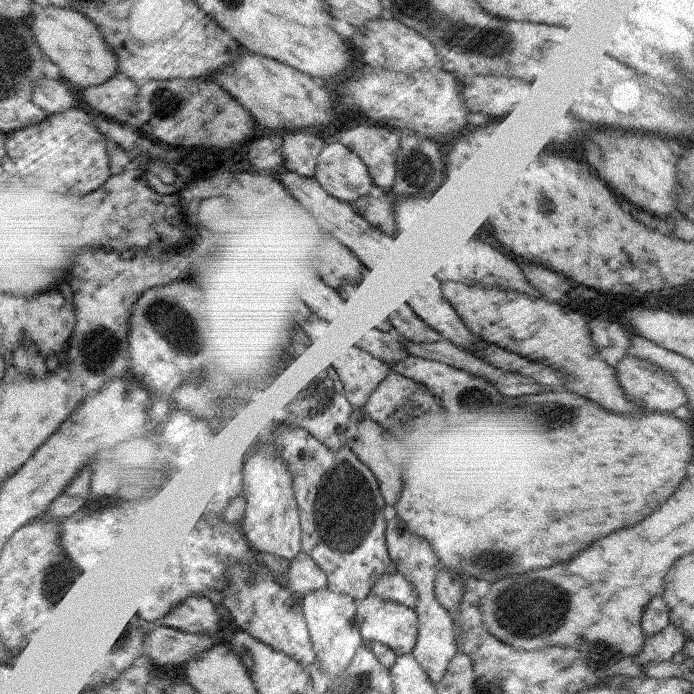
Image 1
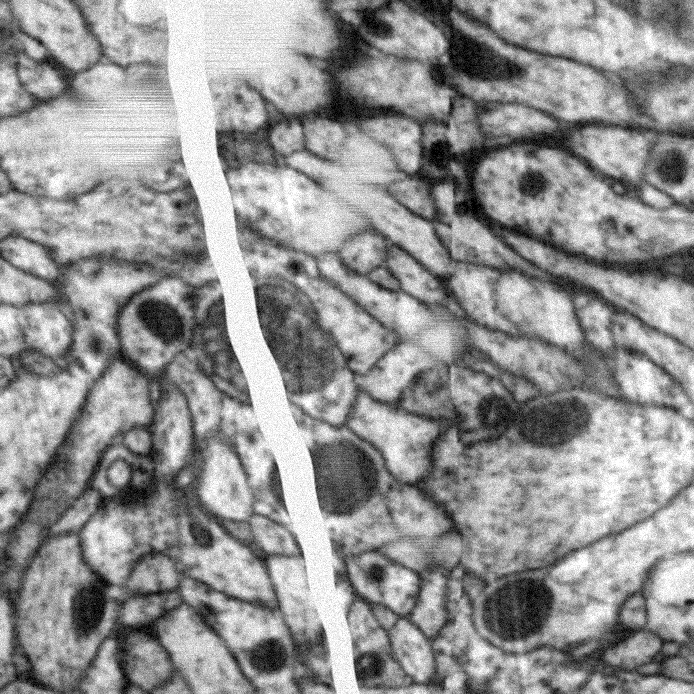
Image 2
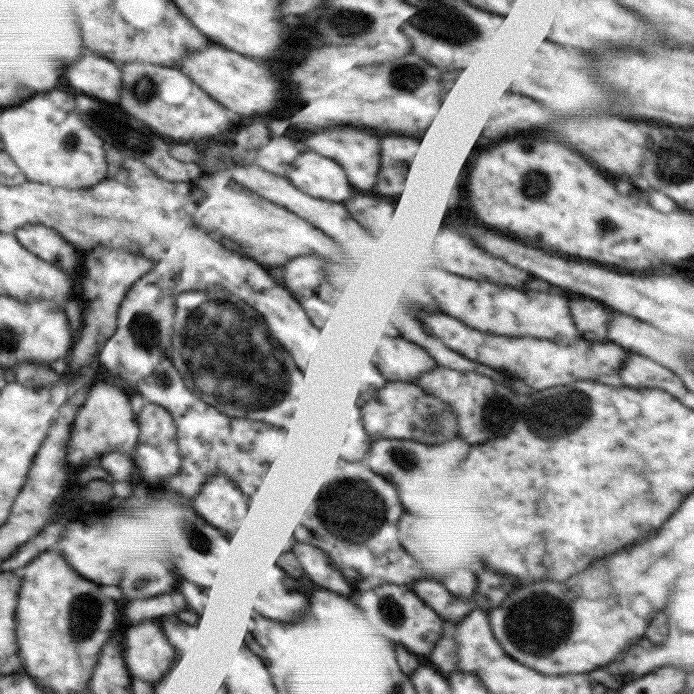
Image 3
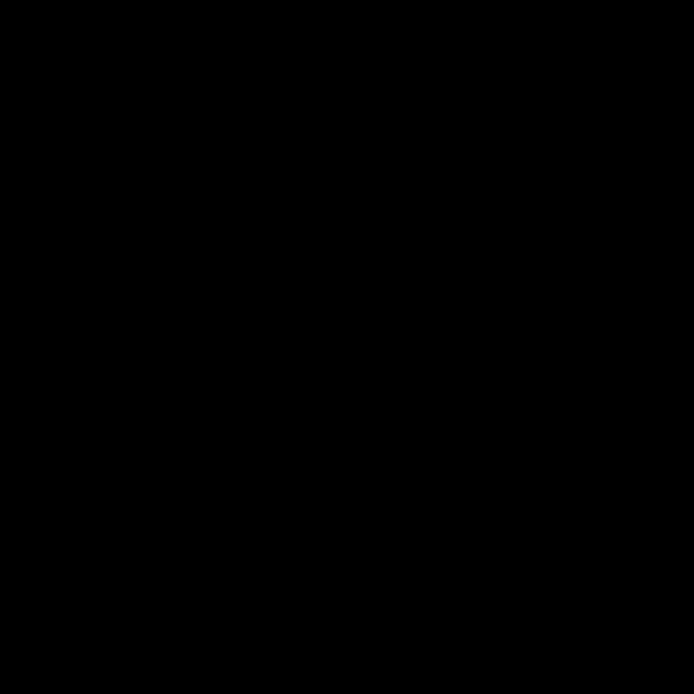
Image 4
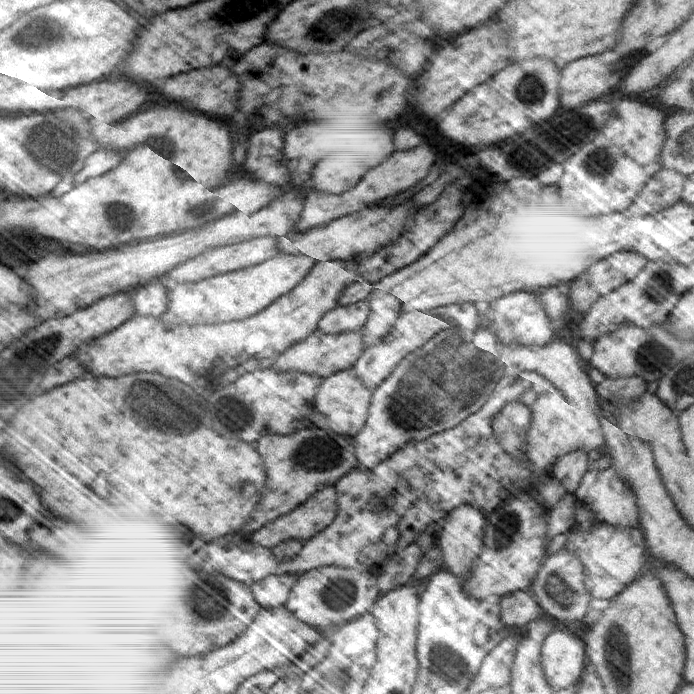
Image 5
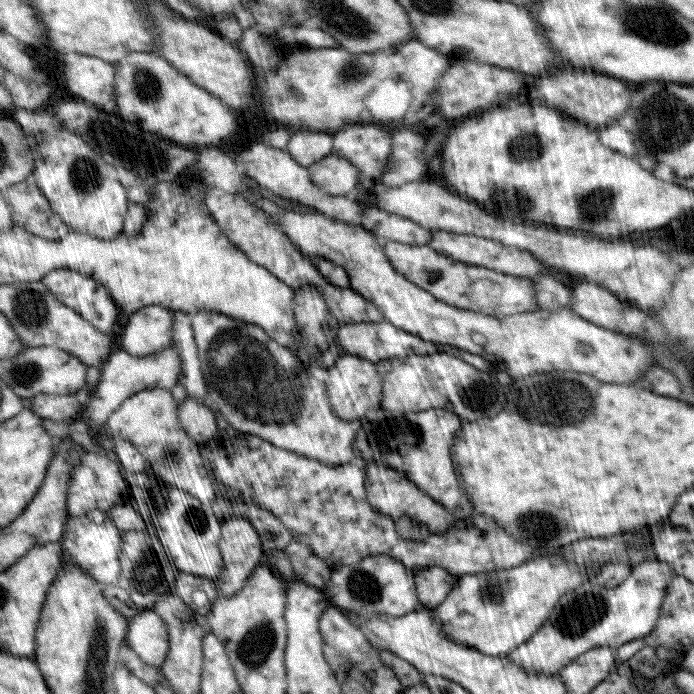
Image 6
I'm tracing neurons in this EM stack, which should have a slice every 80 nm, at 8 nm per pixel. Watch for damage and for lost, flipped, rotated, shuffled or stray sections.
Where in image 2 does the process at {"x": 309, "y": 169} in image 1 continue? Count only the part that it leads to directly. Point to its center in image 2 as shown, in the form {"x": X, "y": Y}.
{"x": 322, "y": 135}

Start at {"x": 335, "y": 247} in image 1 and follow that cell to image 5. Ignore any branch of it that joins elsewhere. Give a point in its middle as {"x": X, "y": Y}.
{"x": 385, "y": 307}

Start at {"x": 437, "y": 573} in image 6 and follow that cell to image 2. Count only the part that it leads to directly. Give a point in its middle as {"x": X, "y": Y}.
{"x": 405, "y": 553}

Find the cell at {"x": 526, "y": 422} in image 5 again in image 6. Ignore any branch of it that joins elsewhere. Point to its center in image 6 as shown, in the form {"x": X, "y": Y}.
{"x": 198, "y": 423}

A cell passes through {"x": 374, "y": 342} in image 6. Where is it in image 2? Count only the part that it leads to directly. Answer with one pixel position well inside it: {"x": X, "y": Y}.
{"x": 405, "y": 318}

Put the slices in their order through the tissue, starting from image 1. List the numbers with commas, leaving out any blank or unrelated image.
1, 2, 3, 5, 6

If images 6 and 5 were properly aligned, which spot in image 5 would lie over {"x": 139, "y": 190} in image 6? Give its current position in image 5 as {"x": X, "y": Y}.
{"x": 544, "y": 181}

